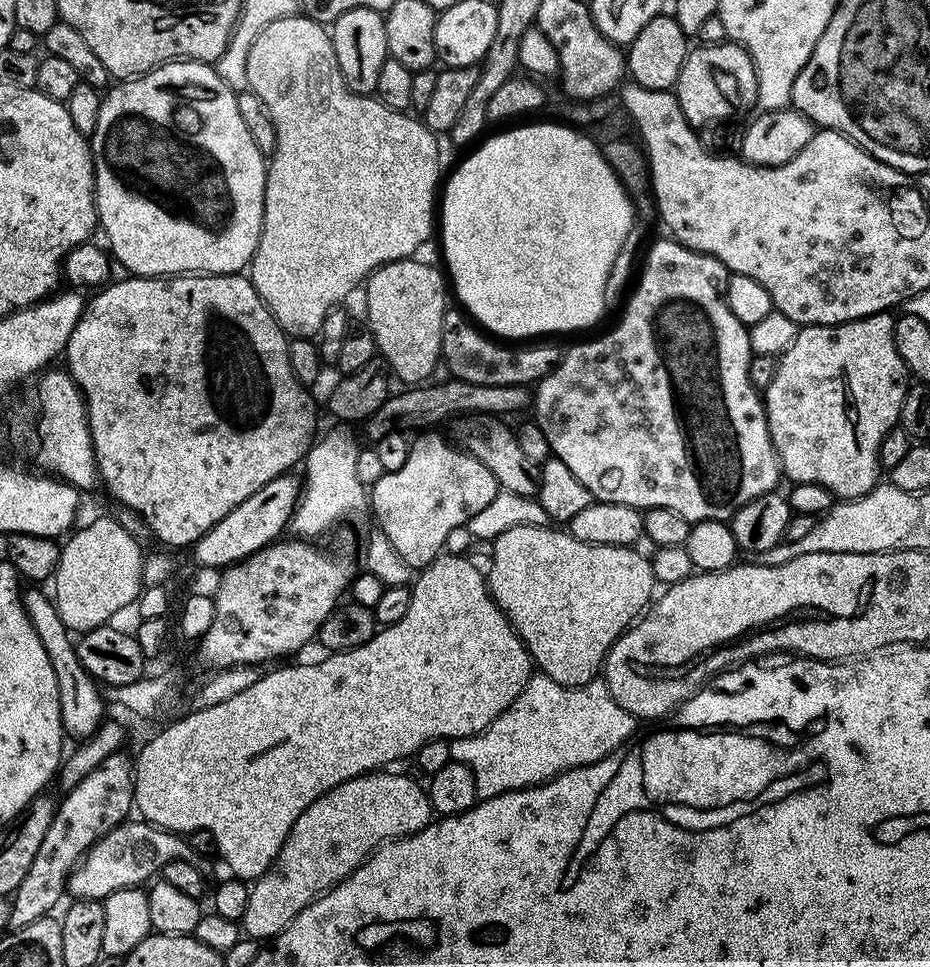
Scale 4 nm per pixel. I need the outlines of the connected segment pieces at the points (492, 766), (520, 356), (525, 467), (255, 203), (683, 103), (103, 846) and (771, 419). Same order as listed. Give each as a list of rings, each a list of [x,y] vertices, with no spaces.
[[[532,674],[525,688],[514,698],[514,702],[511,702],[505,712],[498,714],[484,732],[476,736],[453,739],[450,743],[450,754],[459,764],[470,766],[474,782],[478,786],[479,799],[489,800],[498,794],[545,784],[562,772],[569,772],[572,768],[581,768],[606,758],[615,748],[623,748],[633,739],[632,731],[635,730],[636,724],[638,725],[637,717],[622,710],[622,706],[614,702],[603,679],[591,680],[581,688],[567,688],[554,682],[554,678]]]
[[[448,310],[444,313],[440,347],[442,360],[445,365],[448,363],[452,371],[449,373],[458,380],[474,382],[478,386],[535,385],[560,365],[562,355],[562,348],[558,345],[540,343],[544,342],[528,342],[523,346],[512,346],[516,348],[503,348],[499,339],[481,331],[463,311]]]
[[[470,414],[455,419],[453,424],[454,428],[452,432],[450,431],[453,441],[487,466],[503,491],[516,493],[519,496],[535,495],[539,488],[539,467],[523,453],[522,446],[516,438],[516,432],[513,429],[510,430],[503,419]]]
[[[173,60],[161,64],[131,80],[113,83],[103,93],[98,110],[97,125],[90,135],[92,145],[92,161],[96,167],[96,219],[99,227],[104,228],[104,236],[108,239],[107,247],[111,255],[124,268],[129,268],[133,277],[171,278],[181,274],[207,274],[210,276],[230,276],[240,274],[252,263],[252,255],[260,241],[264,229],[264,191],[266,190],[266,156],[254,146],[254,138],[250,138],[250,130],[246,130],[246,122],[242,122],[242,114],[238,114],[236,93],[216,72],[211,63],[198,60]]]
[[[735,42],[719,44],[703,44],[693,47],[682,62],[682,70],[674,85],[674,95],[682,114],[693,128],[703,129],[703,124],[720,124],[731,118],[735,112],[744,112],[747,108],[757,107],[758,78],[754,70],[754,62],[742,45]]]
[[[132,818],[118,825],[114,830],[110,830],[110,834],[102,837],[84,855],[84,859],[68,875],[66,892],[69,897],[78,900],[103,901],[110,894],[114,894],[114,890],[147,885],[157,873],[163,870],[166,862],[175,860],[200,864],[202,858],[194,854],[194,850],[190,850],[187,839],[183,835],[167,832],[165,828],[158,828],[143,819]]]
[[[879,312],[861,320],[851,320],[845,324],[809,324],[801,327],[794,338],[794,342],[787,350],[781,352],[776,362],[776,373],[768,388],[763,389],[764,413],[768,419],[768,429],[772,445],[780,455],[780,466],[785,477],[789,476],[792,484],[814,482],[826,490],[830,490],[833,497],[840,500],[858,500],[865,496],[870,489],[876,487],[881,479],[882,469],[878,462],[878,446],[882,446],[882,438],[891,428],[897,427],[902,410],[903,398],[910,387],[908,369],[905,368],[902,358],[898,354],[898,346],[894,342],[895,319],[888,312]]]

